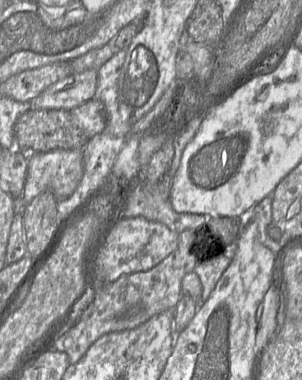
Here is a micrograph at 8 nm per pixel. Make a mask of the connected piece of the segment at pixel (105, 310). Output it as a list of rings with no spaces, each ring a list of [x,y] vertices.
[[[185,230],[178,235],[177,248],[155,267],[135,272],[106,283],[96,291],[93,302],[73,325],[66,325],[62,336],[53,344],[52,350],[68,355],[70,364],[77,363],[100,337],[138,327],[153,316],[173,311],[182,296],[182,279],[194,271],[197,264],[194,246],[197,230]]]

